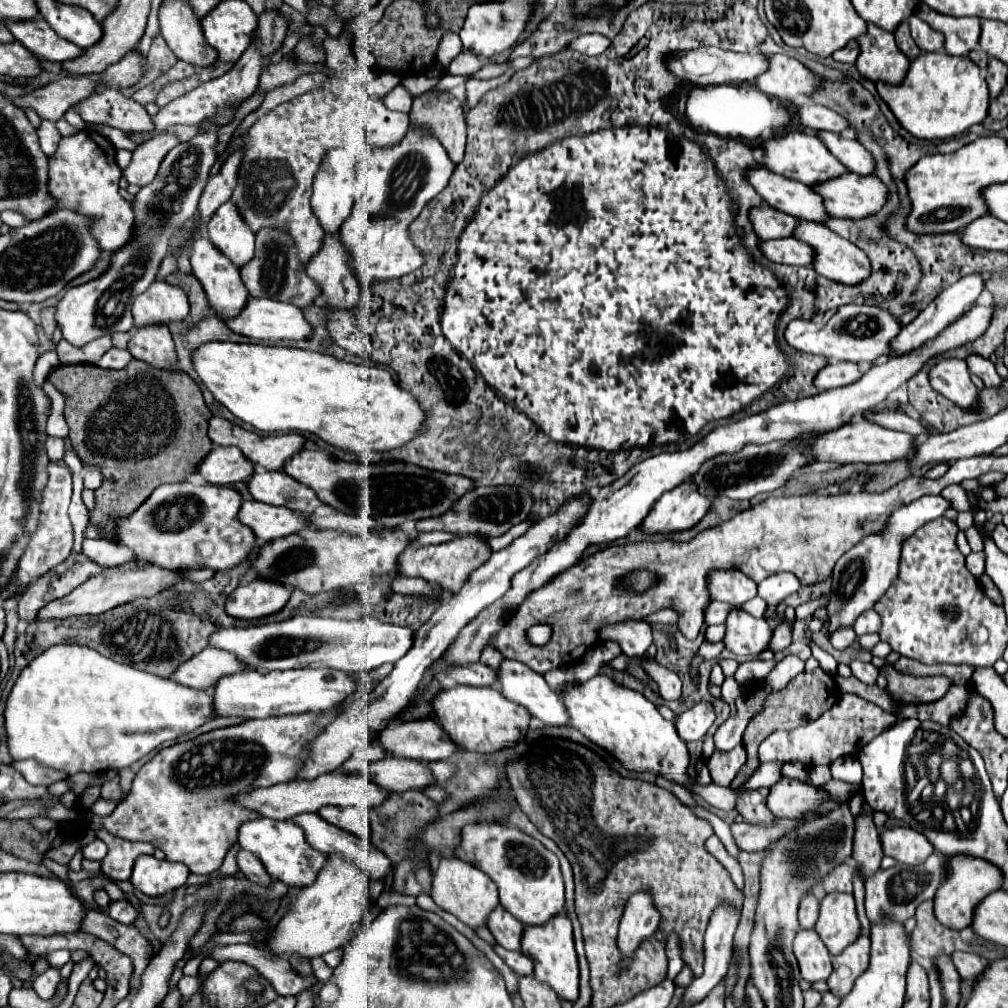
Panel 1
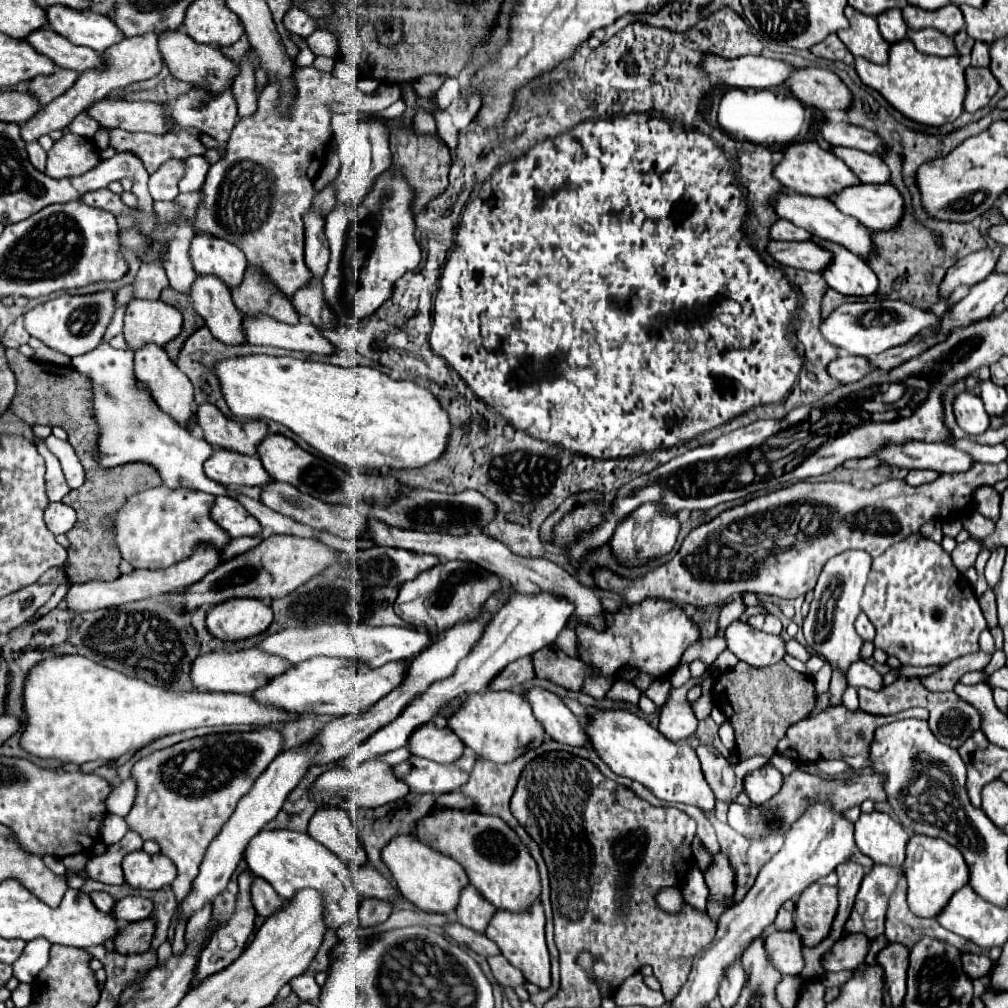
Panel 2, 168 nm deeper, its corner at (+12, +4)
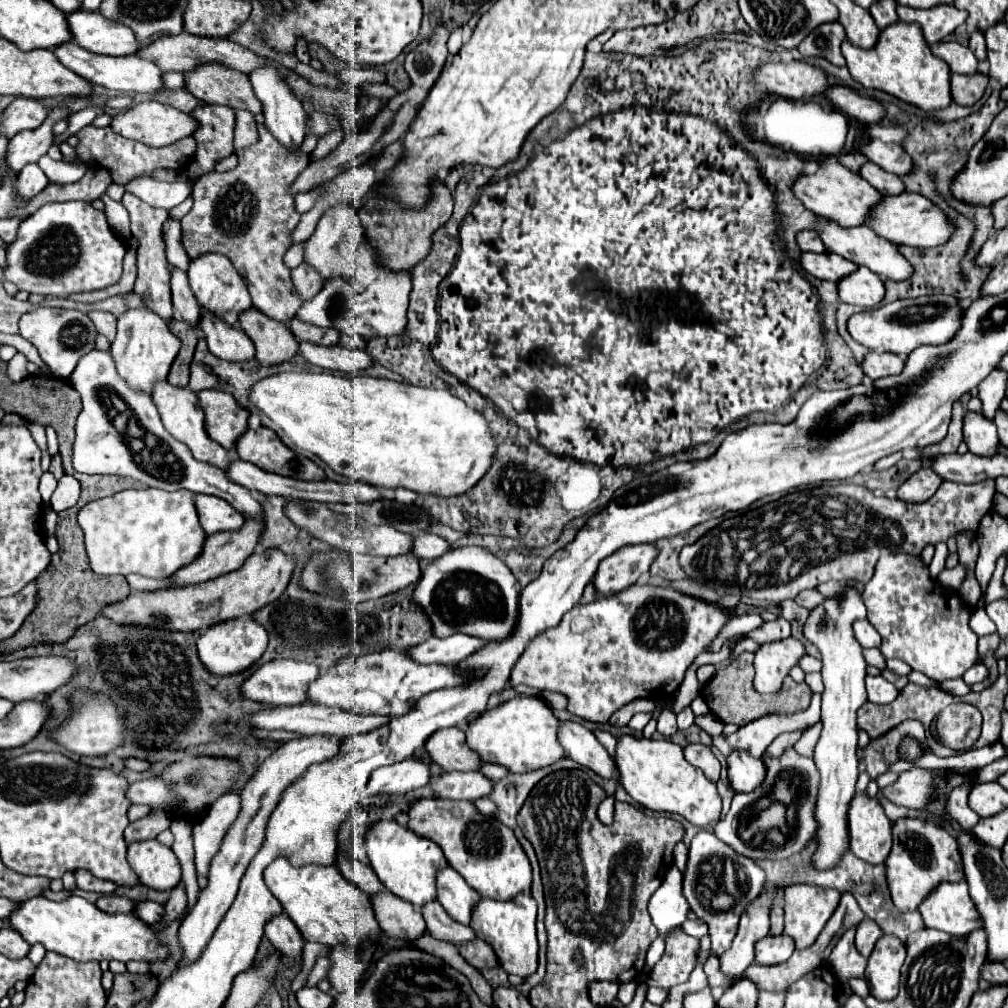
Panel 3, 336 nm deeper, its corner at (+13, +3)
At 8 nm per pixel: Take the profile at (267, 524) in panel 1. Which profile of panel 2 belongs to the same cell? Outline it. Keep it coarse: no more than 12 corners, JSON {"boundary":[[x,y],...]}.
{"boundary":[[217,497],[211,519],[227,535],[245,537],[263,531],[241,503]]}

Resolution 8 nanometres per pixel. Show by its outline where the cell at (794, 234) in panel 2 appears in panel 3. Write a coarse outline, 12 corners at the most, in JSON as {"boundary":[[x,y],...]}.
{"boundary":[[814,230],[796,234],[802,252],[824,252],[824,244]]}

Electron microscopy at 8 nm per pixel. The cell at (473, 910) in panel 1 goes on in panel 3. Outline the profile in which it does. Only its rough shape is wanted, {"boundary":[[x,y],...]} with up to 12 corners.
{"boundary":[[374,824],[366,852],[380,882],[418,908],[450,866],[438,844]]}

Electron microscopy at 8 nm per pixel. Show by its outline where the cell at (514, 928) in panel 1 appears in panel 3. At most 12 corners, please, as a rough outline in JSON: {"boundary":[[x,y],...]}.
{"boundary":[[452,868],[438,874],[438,902],[468,926],[480,900]]}

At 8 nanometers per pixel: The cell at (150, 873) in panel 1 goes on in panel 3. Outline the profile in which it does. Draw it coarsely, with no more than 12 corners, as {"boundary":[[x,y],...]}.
{"boundary":[[158,840],[128,846],[128,864],[140,884],[172,890],[180,862]]}

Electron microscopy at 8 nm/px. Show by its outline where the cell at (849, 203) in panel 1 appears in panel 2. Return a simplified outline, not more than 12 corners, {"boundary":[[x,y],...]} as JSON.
{"boundary":[[855,185],[835,195],[841,213],[871,231],[893,231],[905,213],[891,185]]}

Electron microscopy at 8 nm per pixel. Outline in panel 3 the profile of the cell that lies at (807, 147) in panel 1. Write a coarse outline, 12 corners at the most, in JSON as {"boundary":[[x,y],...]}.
{"boundary":[[838,160],[792,184],[816,216],[864,224],[882,194]]}

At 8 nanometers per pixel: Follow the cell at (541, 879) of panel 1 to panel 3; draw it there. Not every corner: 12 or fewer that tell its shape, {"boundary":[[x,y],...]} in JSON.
{"boundary":[[416,800],[408,828],[482,898],[530,892],[514,832],[472,802]]}

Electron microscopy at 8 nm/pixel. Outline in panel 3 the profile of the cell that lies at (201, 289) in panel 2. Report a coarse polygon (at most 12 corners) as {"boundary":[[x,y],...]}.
{"boundary":[[204,310],[200,328],[214,356],[254,358],[254,344],[238,326]]}

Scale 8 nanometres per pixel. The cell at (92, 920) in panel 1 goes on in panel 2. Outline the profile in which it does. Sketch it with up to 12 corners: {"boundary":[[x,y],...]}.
{"boundary":[[157,921],[129,923],[115,939],[121,955],[145,953],[151,947]]}

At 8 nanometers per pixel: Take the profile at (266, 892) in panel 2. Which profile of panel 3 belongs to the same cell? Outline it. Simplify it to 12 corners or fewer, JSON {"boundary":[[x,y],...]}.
{"boundary":[[278,914],[264,934],[290,962],[302,954],[296,924]]}

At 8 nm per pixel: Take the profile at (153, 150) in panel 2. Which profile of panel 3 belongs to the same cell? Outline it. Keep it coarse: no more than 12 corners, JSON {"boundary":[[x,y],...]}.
{"boundary":[[84,126],[76,154],[126,184],[138,174],[184,170],[196,152],[186,136],[170,146]]}

